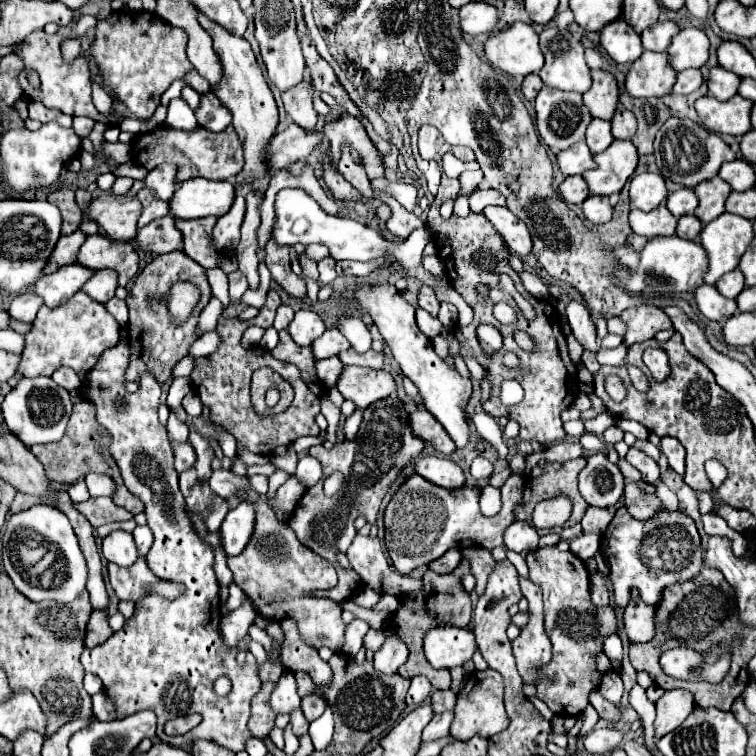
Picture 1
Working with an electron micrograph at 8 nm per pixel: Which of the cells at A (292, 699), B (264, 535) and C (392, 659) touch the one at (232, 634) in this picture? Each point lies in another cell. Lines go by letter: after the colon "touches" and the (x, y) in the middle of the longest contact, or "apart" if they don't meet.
A: apart
B: touches (252, 603)
C: apart

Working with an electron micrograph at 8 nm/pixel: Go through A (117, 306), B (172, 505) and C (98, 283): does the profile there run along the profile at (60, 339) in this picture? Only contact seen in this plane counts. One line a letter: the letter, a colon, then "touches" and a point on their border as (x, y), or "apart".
A: touches (112, 316)
B: touches (102, 352)
C: touches (91, 297)

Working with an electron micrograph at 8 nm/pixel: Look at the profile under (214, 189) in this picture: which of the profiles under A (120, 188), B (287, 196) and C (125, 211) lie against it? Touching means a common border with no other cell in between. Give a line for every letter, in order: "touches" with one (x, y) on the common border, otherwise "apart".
A: apart
B: apart
C: apart

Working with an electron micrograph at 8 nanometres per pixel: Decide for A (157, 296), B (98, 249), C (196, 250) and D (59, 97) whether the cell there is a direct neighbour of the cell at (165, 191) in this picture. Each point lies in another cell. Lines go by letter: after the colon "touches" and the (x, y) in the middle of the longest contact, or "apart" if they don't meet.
A: apart
B: apart
C: apart
D: apart

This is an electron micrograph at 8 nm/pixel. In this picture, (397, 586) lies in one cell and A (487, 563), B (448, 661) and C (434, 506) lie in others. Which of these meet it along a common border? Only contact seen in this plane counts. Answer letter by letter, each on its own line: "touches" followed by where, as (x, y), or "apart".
A: apart
B: apart
C: touches (400, 572)

